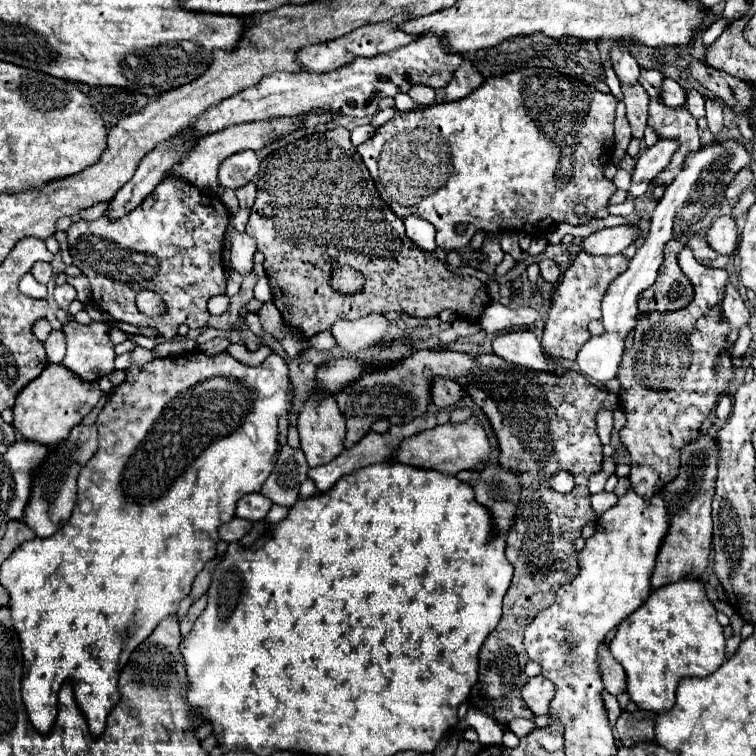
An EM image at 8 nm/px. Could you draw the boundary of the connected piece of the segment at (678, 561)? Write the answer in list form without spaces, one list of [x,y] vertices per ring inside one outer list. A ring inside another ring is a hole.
[[[699,432],[697,440],[685,444],[681,450],[681,466],[675,480],[663,486],[663,498],[669,512],[669,530],[657,554],[657,566],[651,586],[677,582],[681,578],[699,578],[709,562],[711,552],[711,502],[713,484],[717,478],[717,438]]]

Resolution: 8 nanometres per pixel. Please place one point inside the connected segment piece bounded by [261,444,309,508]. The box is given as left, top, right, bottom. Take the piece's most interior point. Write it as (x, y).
(282, 487)

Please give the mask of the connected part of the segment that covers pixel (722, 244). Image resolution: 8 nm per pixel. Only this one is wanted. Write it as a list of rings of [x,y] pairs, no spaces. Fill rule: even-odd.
[[[731,214],[717,218],[717,222],[711,224],[707,230],[707,242],[713,250],[719,254],[733,254],[737,248],[737,222],[733,220]]]

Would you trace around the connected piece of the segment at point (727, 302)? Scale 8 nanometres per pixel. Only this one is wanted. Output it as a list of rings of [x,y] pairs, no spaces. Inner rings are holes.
[[[727,284],[727,292],[723,298],[723,318],[731,328],[737,328],[737,330],[745,328],[751,318],[749,308],[745,306],[739,290],[733,284]]]

